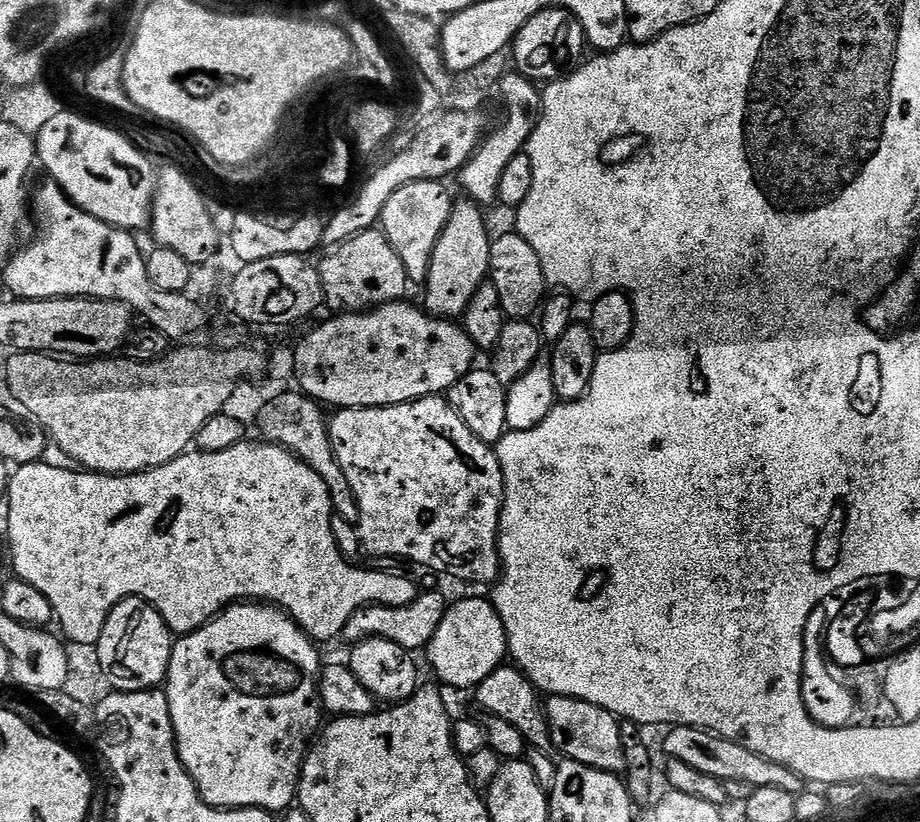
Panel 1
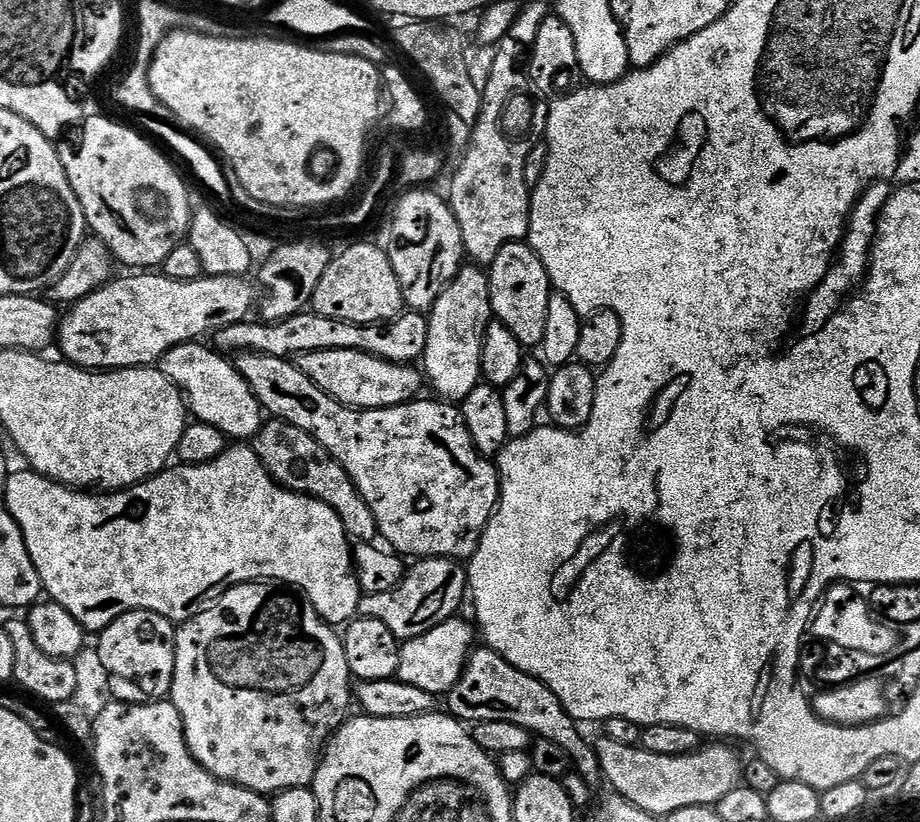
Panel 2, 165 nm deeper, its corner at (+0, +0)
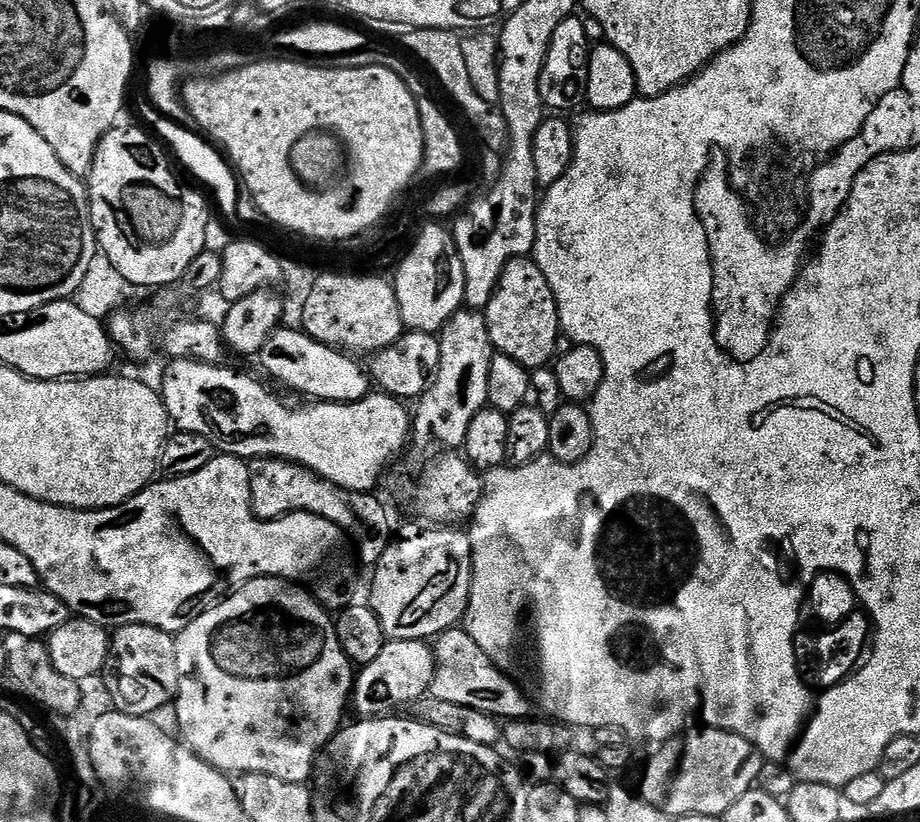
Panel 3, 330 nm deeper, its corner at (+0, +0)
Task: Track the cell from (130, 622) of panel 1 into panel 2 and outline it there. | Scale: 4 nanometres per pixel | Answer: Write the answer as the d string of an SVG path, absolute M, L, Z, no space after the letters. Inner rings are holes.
M146 610L122 614L98 636L98 647L106 674L110 674L110 690L117 701L146 704L163 700L172 691L176 661L176 628L173 621Z

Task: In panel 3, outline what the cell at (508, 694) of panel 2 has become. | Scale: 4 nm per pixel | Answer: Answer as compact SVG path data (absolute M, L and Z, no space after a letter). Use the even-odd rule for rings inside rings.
M463 627L447 628L434 640L436 669L430 689L433 700L455 702L457 706L470 706L470 710L482 710L482 714L495 716L501 722L522 720L533 715L528 696L508 677L509 673L496 664L474 642L474 638Z

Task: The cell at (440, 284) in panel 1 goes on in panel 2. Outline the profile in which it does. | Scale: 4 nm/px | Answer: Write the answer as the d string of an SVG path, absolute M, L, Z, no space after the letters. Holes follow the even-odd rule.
M480 266L461 267L450 286L434 302L432 311L427 313L428 337L422 357L422 372L432 383L437 397L444 402L462 402L481 383L480 359L482 342L489 324L494 317L490 302L488 273Z

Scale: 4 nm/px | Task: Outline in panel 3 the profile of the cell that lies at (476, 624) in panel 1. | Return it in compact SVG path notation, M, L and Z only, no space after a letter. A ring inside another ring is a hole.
M388 640L382 646L382 654L374 658L374 662L363 665L359 669L354 680L354 708L356 704L356 716L360 718L384 718L395 708L403 704L415 705L417 700L423 700L429 695L434 682L434 670L436 669L436 653L431 643L423 640Z

